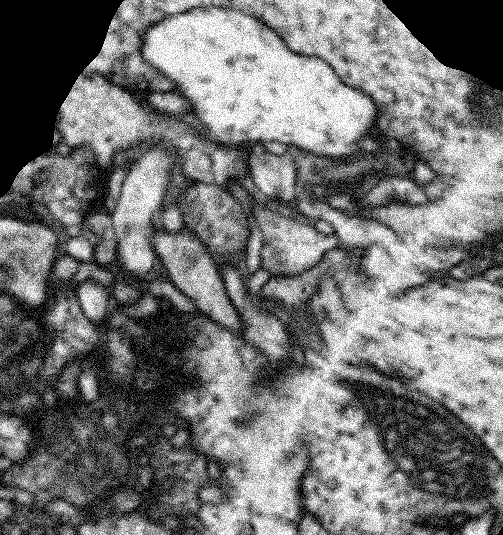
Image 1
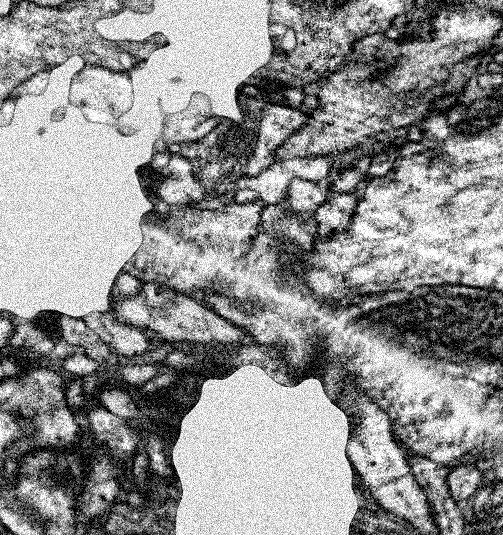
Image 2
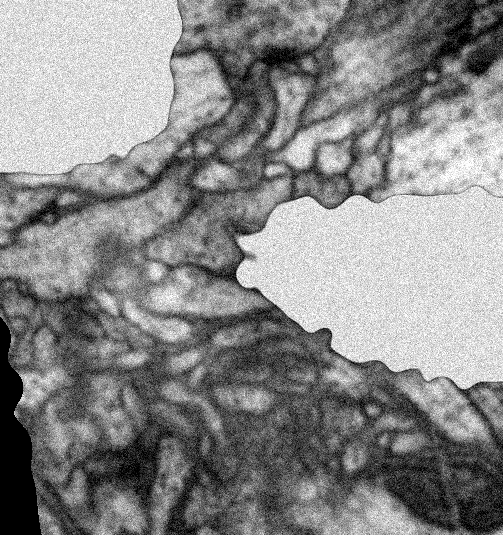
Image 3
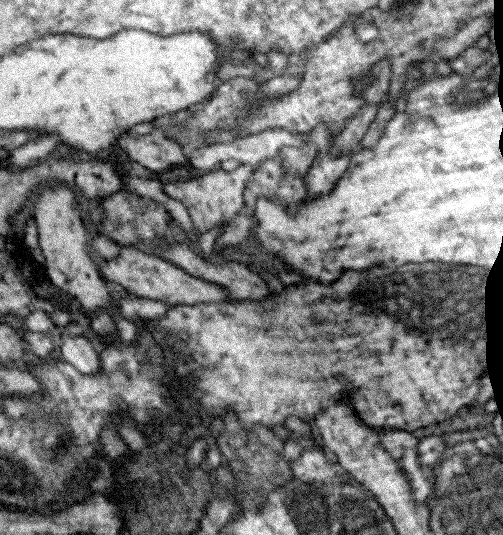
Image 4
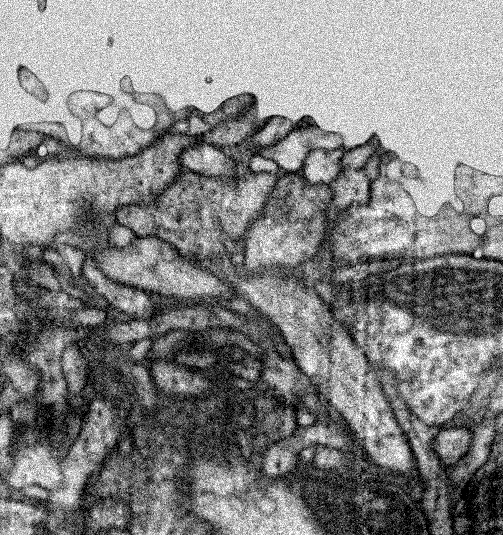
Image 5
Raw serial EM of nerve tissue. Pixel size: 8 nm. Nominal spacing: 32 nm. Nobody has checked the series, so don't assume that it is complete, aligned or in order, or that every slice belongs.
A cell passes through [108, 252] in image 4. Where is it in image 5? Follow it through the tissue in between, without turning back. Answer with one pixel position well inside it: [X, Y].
[120, 235]

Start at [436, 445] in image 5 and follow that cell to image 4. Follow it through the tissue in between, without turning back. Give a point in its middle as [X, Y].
[431, 448]

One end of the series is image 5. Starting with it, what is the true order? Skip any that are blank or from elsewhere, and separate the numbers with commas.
5, 3, 2, 1, 4

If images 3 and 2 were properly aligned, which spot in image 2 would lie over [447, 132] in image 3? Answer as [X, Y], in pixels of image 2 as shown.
[421, 193]

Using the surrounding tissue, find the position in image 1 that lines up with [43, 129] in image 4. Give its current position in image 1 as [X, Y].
[191, 90]

